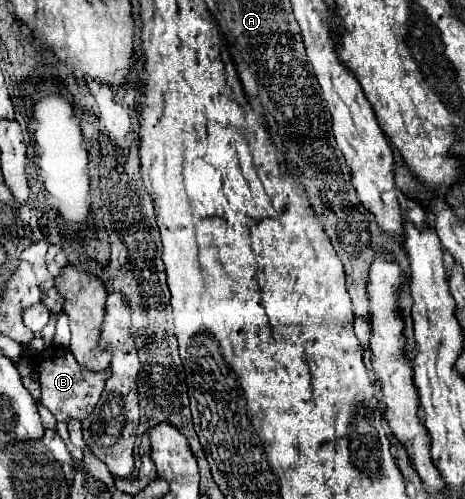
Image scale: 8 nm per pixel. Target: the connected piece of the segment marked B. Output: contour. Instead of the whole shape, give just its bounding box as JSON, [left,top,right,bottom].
[33,347,111,421]

